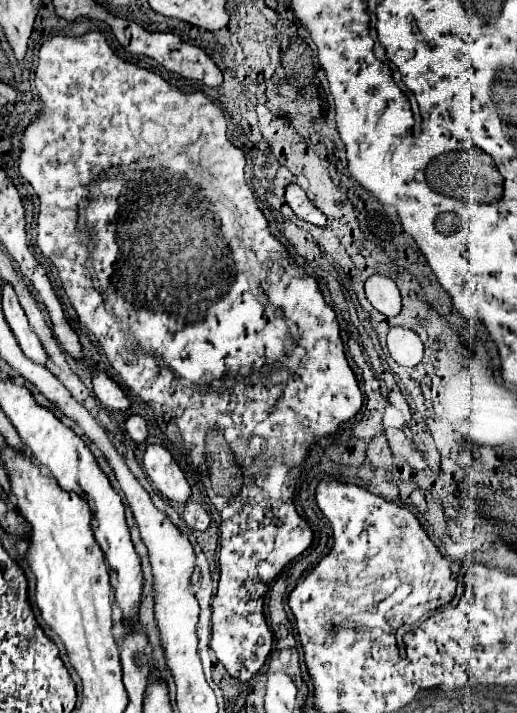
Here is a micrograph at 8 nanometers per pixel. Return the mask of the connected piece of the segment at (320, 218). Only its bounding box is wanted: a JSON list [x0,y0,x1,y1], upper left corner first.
[286,184,326,226]

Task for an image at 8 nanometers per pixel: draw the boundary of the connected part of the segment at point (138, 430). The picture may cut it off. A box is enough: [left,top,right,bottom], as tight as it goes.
[124,414,148,444]

